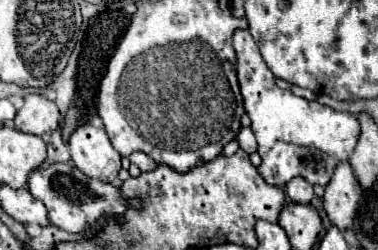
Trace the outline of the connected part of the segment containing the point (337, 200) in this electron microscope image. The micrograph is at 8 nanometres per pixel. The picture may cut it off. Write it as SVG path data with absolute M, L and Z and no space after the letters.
M340 163L322 197L324 211L330 223L336 225L340 231L352 229L360 195L362 195L362 189L352 173L352 167L348 163Z

